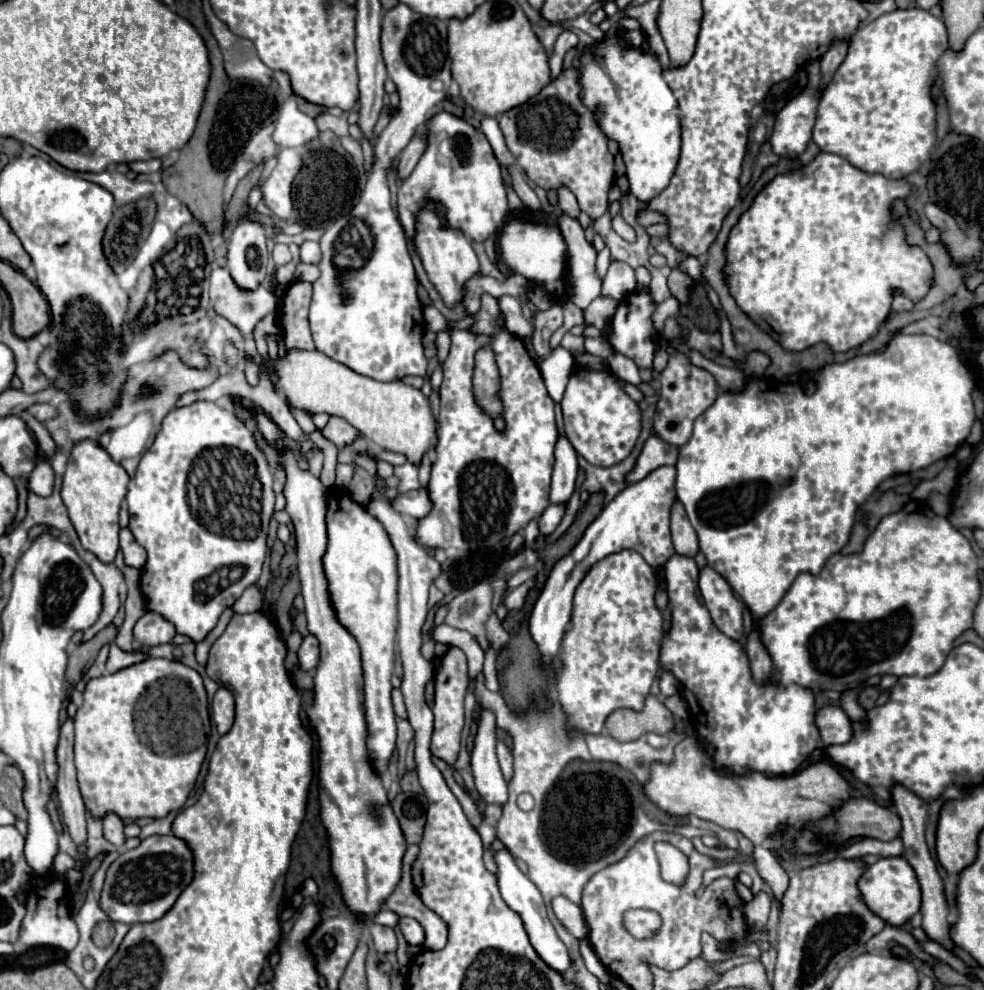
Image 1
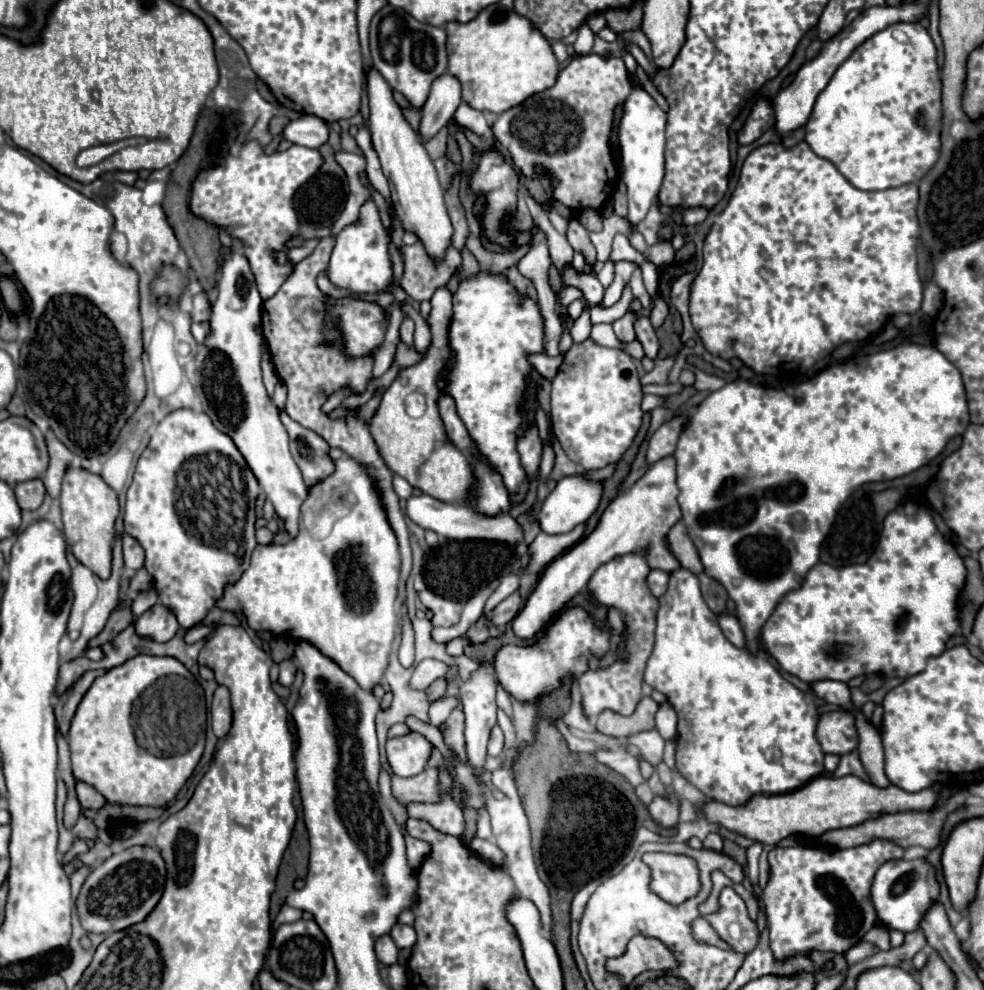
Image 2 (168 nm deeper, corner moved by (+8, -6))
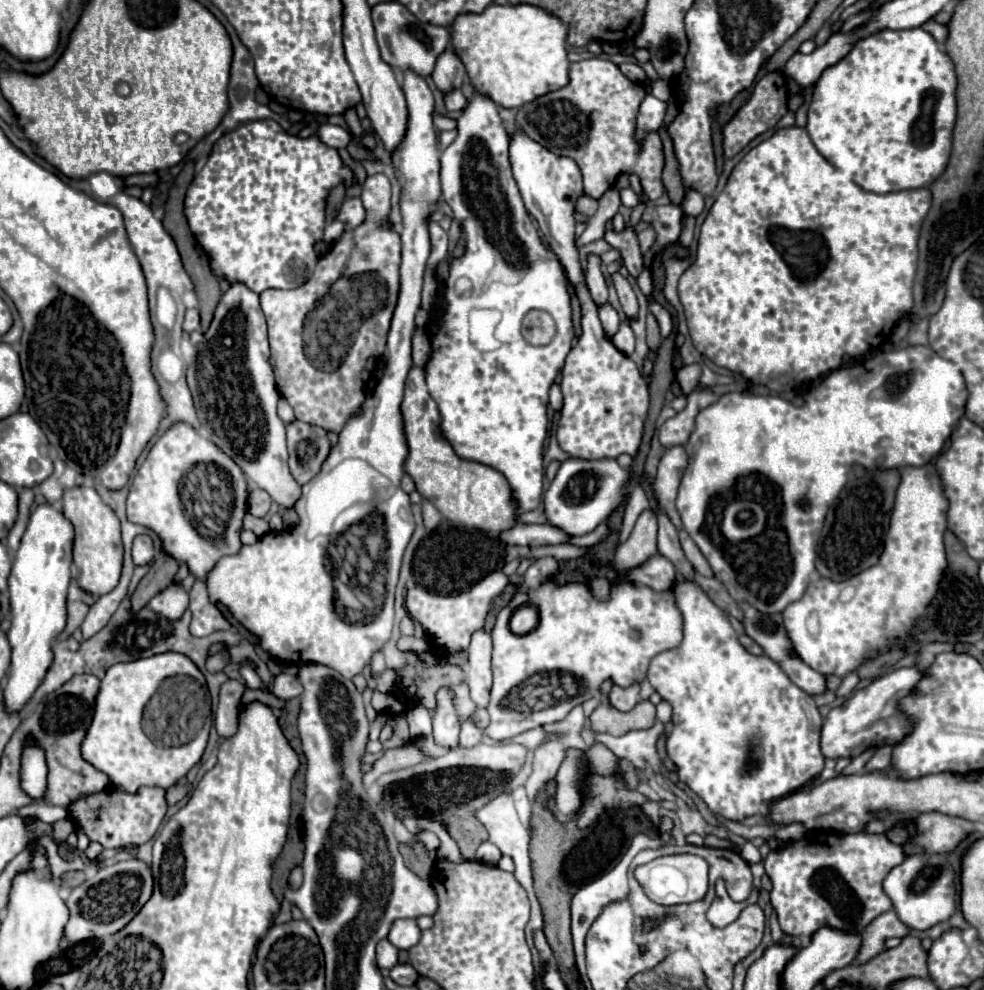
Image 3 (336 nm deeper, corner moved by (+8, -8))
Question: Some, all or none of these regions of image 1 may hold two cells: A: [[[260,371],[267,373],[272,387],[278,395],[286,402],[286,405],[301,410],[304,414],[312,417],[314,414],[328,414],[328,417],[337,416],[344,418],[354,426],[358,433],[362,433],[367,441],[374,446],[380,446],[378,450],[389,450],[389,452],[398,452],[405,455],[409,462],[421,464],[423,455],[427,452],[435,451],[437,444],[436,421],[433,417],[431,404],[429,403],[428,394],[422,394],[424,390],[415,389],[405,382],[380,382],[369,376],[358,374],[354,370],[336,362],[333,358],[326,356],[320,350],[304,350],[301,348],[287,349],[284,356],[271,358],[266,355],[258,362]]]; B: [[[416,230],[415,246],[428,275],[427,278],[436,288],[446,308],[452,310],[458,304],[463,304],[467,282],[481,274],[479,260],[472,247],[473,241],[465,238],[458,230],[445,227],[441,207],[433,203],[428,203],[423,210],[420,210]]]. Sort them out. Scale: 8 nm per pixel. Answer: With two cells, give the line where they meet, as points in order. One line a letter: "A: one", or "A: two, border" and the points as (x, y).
A: one
B: one

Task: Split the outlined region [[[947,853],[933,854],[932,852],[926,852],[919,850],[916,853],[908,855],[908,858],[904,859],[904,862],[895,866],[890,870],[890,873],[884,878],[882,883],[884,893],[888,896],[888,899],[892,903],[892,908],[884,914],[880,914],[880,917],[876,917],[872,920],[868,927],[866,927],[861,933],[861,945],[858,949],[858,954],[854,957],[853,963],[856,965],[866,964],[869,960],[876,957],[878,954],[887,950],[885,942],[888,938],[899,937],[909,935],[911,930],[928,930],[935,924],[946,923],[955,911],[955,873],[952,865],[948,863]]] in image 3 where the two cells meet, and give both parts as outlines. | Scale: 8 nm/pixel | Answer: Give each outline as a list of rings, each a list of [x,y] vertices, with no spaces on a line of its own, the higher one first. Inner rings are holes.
[[[919,850],[908,855],[884,878],[884,893],[892,903],[898,919],[911,930],[928,930],[935,924],[946,923],[955,911],[955,873],[948,863],[947,853],[933,854]]]
[[[892,909],[880,914],[880,917],[872,920],[861,933],[862,942],[853,963],[856,965],[866,964],[887,950],[885,942],[888,938],[899,937],[902,939],[909,935],[910,931],[911,928],[904,925]]]

